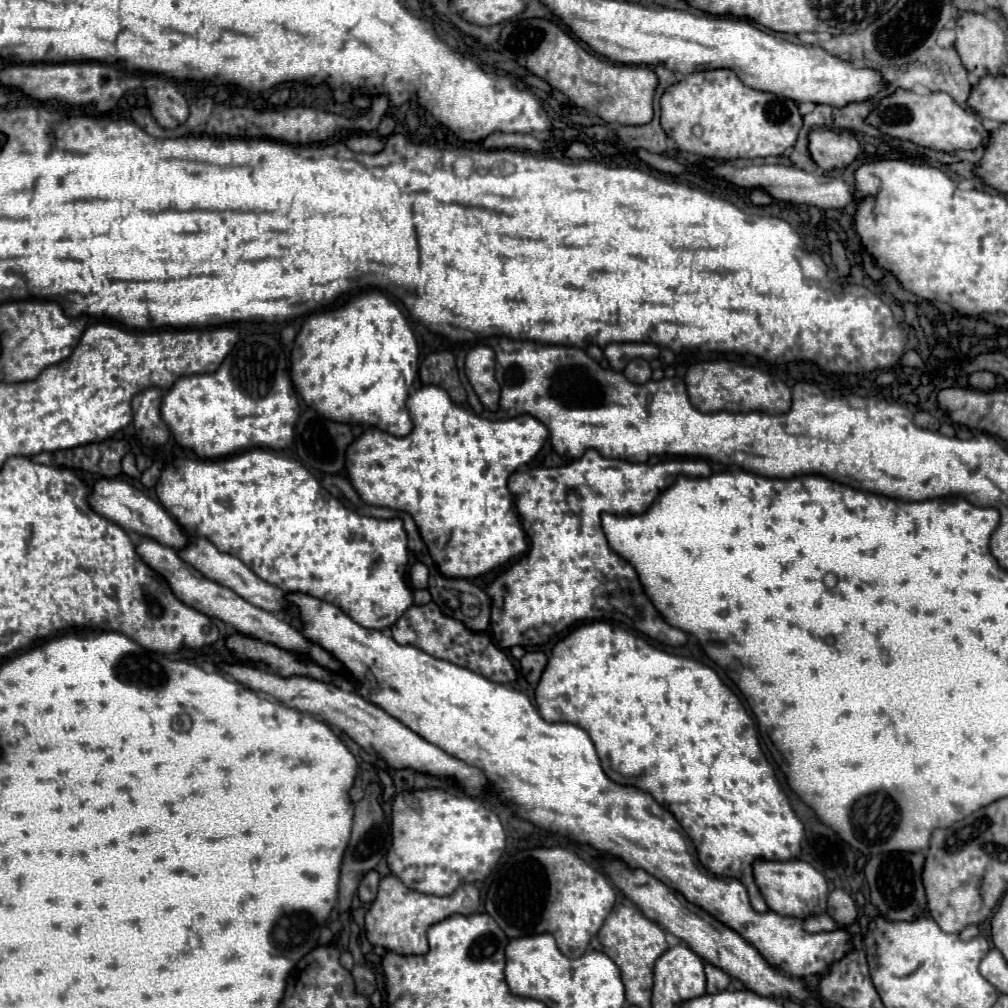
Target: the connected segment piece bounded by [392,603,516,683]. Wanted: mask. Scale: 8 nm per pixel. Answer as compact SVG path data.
M428 603L428 605L412 605L394 625L392 625L392 637L400 643L400 645L414 645L414 647L422 647L422 651L426 651L432 657L440 657L444 661L452 661L454 665L460 667L468 667L474 673L480 673L496 683L510 683L516 679L516 671L514 665L510 661L510 657L498 649L492 641L492 637L488 633L472 633L468 631L460 621L442 615L442 611L438 609L436 603Z

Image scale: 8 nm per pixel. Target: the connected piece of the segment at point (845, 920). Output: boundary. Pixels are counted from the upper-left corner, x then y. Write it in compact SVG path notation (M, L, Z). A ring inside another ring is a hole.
M834 889L828 895L828 909L826 913L838 923L838 925L850 925L856 921L856 905L850 899L850 895L844 889Z

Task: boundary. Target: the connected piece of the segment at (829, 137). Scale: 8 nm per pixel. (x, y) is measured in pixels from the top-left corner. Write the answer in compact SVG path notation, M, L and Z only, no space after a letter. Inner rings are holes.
M816 129L810 133L810 153L822 171L844 169L860 153L860 143L850 131Z

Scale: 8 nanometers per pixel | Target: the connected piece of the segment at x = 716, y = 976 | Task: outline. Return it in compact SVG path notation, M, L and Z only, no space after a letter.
M704 963L704 973L706 973L706 991L708 993L724 991L730 985L728 973L724 973L722 969L718 969L718 967L710 965L710 963Z

